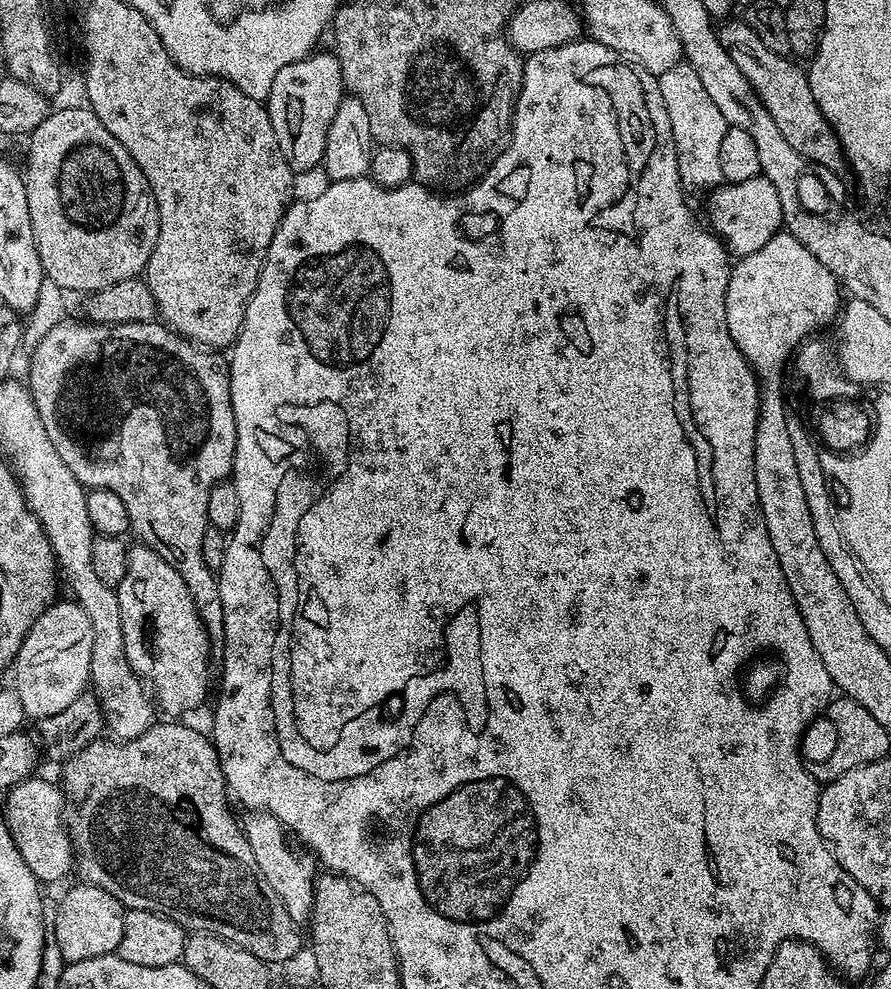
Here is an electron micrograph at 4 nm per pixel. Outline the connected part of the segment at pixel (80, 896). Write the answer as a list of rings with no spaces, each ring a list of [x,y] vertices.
[[[76,882],[76,885],[65,894],[56,908],[56,917],[50,920],[50,940],[56,943],[61,961],[73,964],[86,958],[111,956],[122,942],[122,922],[125,907],[114,894],[106,894],[93,884]]]

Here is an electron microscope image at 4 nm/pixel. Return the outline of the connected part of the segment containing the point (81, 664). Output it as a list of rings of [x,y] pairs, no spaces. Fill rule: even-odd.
[[[57,599],[49,604],[33,622],[14,661],[14,691],[18,694],[24,715],[29,721],[39,722],[50,718],[50,714],[66,710],[66,706],[70,706],[70,702],[74,702],[74,698],[78,698],[78,694],[82,694],[90,684],[90,650],[94,650],[94,630],[90,630],[90,618],[86,618],[86,610],[82,610],[75,599],[67,599]]]

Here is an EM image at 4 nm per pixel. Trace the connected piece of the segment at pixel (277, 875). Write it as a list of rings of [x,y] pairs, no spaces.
[[[252,810],[247,815],[248,817],[243,817],[242,820],[244,836],[250,842],[250,850],[254,853],[254,862],[258,862],[258,870],[262,870],[262,878],[266,878],[266,882],[270,882],[270,890],[274,890],[274,894],[278,894],[278,898],[286,906],[286,914],[290,914],[292,921],[298,926],[307,925],[312,915],[312,903],[314,902],[314,890],[316,889],[316,878],[318,875],[317,861],[311,855],[308,855],[309,857],[299,856],[288,845],[287,838],[289,839],[289,837],[286,835],[284,825],[280,823],[278,818],[274,818],[271,812],[267,810]]]

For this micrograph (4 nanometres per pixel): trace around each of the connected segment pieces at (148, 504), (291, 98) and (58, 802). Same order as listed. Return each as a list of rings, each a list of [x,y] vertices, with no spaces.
[[[139,320],[139,321],[138,321],[138,322],[122,322],[122,323],[121,323],[121,324],[94,324],[94,323],[91,323],[91,322],[79,322],[79,323],[80,323],[80,324],[56,324],[56,325],[54,325],[54,326],[53,326],[53,328],[52,328],[52,329],[50,329],[50,330],[49,330],[49,332],[48,332],[48,333],[46,333],[46,334],[45,334],[45,336],[44,336],[44,337],[42,337],[42,338],[41,338],[41,340],[40,340],[40,341],[38,341],[38,342],[37,342],[37,344],[36,344],[36,349],[34,349],[34,350],[33,350],[33,352],[32,352],[32,361],[30,361],[30,362],[29,362],[29,364],[28,364],[28,380],[27,380],[27,379],[26,379],[26,384],[27,384],[27,387],[28,387],[28,388],[29,388],[29,389],[30,389],[30,391],[31,391],[31,393],[32,393],[32,401],[33,401],[33,402],[34,402],[34,406],[35,406],[35,407],[36,407],[36,409],[37,409],[37,410],[38,410],[38,418],[42,418],[42,426],[46,426],[46,434],[47,434],[47,435],[48,435],[48,437],[49,437],[49,438],[50,438],[50,442],[54,442],[54,450],[58,450],[58,458],[62,458],[62,462],[66,462],[66,466],[70,466],[70,474],[74,474],[74,478],[78,478],[78,482],[79,482],[79,483],[80,483],[80,484],[83,484],[83,485],[84,485],[84,487],[85,487],[85,489],[88,489],[88,490],[91,490],[91,489],[94,489],[94,488],[105,488],[105,489],[106,489],[106,490],[110,490],[110,491],[111,491],[111,492],[113,492],[113,493],[114,493],[114,494],[118,494],[118,498],[122,498],[122,503],[123,503],[123,504],[125,504],[125,506],[126,506],[126,514],[127,514],[127,515],[128,515],[128,522],[129,522],[129,525],[130,525],[130,528],[131,528],[131,531],[132,531],[132,532],[133,532],[133,533],[134,533],[134,532],[135,532],[135,531],[136,531],[136,532],[137,532],[137,534],[138,534],[138,535],[140,535],[140,536],[137,536],[137,537],[139,537],[139,539],[140,539],[140,540],[141,540],[141,541],[143,541],[143,543],[145,543],[145,544],[147,544],[147,545],[148,545],[148,547],[150,547],[150,548],[153,548],[153,549],[154,549],[154,551],[155,551],[155,552],[157,552],[157,553],[158,553],[158,555],[159,555],[159,556],[161,556],[161,557],[162,557],[162,559],[163,559],[163,560],[165,560],[165,562],[166,562],[166,563],[167,563],[167,564],[169,564],[169,565],[170,565],[170,566],[174,566],[174,570],[178,570],[178,574],[182,574],[182,582],[186,582],[186,586],[187,586],[187,587],[188,587],[188,589],[189,589],[189,590],[190,590],[190,594],[191,594],[191,595],[192,595],[192,597],[193,597],[193,598],[194,598],[194,602],[195,602],[195,603],[196,603],[196,606],[197,606],[197,608],[199,608],[199,610],[200,610],[200,617],[201,617],[201,618],[202,618],[202,622],[203,622],[203,623],[204,623],[204,629],[205,629],[205,630],[206,630],[206,634],[207,634],[207,635],[208,635],[208,643],[209,643],[209,645],[210,645],[210,648],[211,648],[211,651],[212,651],[212,652],[213,652],[213,653],[216,653],[216,654],[220,654],[220,653],[223,653],[223,651],[224,651],[224,615],[223,615],[223,614],[222,614],[222,606],[221,606],[221,605],[220,605],[220,581],[219,581],[219,579],[218,579],[218,576],[217,576],[217,573],[216,573],[216,572],[215,572],[215,571],[214,571],[214,568],[213,568],[213,565],[212,565],[212,568],[211,568],[211,566],[210,566],[210,565],[208,565],[208,564],[207,564],[207,562],[206,562],[206,561],[204,561],[204,535],[206,535],[206,534],[207,534],[207,532],[210,532],[210,525],[209,525],[209,523],[208,523],[208,503],[209,503],[209,502],[210,502],[210,490],[211,490],[211,489],[212,489],[212,488],[213,488],[213,487],[214,487],[214,486],[215,486],[215,484],[218,484],[218,483],[221,483],[221,482],[224,482],[224,481],[227,481],[227,480],[228,480],[228,479],[229,479],[229,476],[230,476],[230,473],[231,473],[231,471],[232,471],[232,463],[233,463],[233,462],[234,462],[234,458],[235,458],[235,457],[236,457],[236,423],[235,423],[235,422],[234,422],[234,410],[233,410],[233,409],[232,409],[232,399],[231,399],[231,398],[230,398],[230,378],[229,378],[229,377],[228,377],[228,365],[227,365],[227,363],[225,363],[225,361],[224,361],[224,360],[223,360],[223,359],[222,359],[222,360],[221,360],[221,361],[220,361],[220,360],[219,360],[219,358],[218,358],[218,357],[216,357],[216,356],[219,356],[219,355],[216,355],[216,354],[213,354],[213,353],[212,353],[212,352],[211,352],[211,351],[208,351],[208,350],[205,350],[205,349],[204,349],[204,348],[203,348],[203,347],[200,347],[200,346],[197,346],[197,345],[196,345],[196,344],[195,344],[195,343],[193,343],[193,341],[191,341],[191,340],[189,340],[189,339],[187,339],[187,338],[185,338],[185,337],[183,337],[183,336],[181,336],[181,335],[180,335],[180,333],[179,333],[179,332],[177,332],[177,331],[175,331],[175,330],[173,330],[173,329],[171,329],[171,328],[169,328],[169,327],[168,327],[168,325],[167,325],[167,324],[165,324],[165,323],[163,323],[163,322],[153,322],[153,321],[150,321],[150,320]]]
[[[313,51],[290,66],[282,66],[270,86],[266,101],[278,146],[296,174],[308,172],[311,168],[319,169],[323,165],[326,134],[330,130],[330,122],[334,122],[334,113],[346,95],[338,58],[331,51],[320,51]]]
[[[29,778],[7,789],[8,801],[4,804],[2,816],[8,821],[8,829],[18,846],[18,854],[22,854],[22,862],[30,866],[37,880],[48,885],[73,871],[74,857],[66,827],[66,805],[61,785],[36,779]]]

